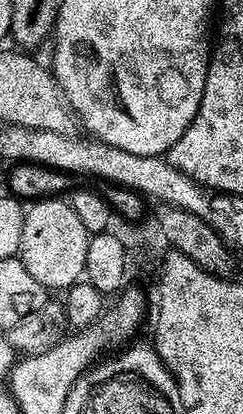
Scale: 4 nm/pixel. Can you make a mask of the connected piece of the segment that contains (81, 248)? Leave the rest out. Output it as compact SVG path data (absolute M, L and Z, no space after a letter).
M63 198L36 200L24 211L25 226L21 226L21 246L17 259L48 290L66 290L79 283L85 270L85 250L89 233L81 226L81 218L73 214L70 203Z

